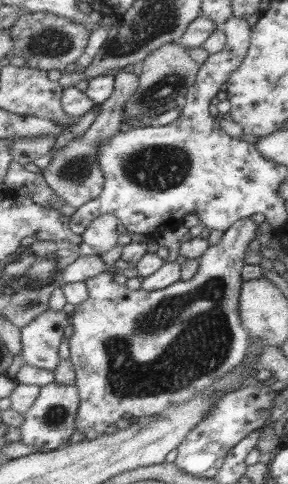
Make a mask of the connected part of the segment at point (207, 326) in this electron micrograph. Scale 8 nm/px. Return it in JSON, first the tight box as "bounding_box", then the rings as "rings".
{"bounding_box":[68,218,258,441],"rings":[[[250,218],[234,221],[225,229],[218,242],[204,249],[204,252],[200,255],[197,271],[191,279],[187,281],[175,281],[175,283],[163,289],[145,291],[140,287],[138,289],[133,289],[126,284],[119,285],[113,282],[108,272],[100,273],[84,281],[88,294],[82,302],[79,302],[78,305],[74,305],[74,310],[69,315],[72,333],[68,340],[69,360],[74,370],[74,387],[78,390],[79,400],[77,415],[75,417],[75,430],[83,433],[84,439],[91,441],[99,437],[107,426],[114,425],[118,419],[123,417],[153,416],[165,412],[165,410],[171,408],[171,406],[177,406],[177,404],[181,404],[181,402],[187,402],[193,398],[193,396],[199,394],[199,392],[207,390],[215,380],[227,376],[227,373],[231,372],[233,368],[239,366],[239,363],[243,362],[243,357],[245,357],[246,349],[249,346],[249,341],[247,341],[248,331],[242,326],[238,310],[239,292],[242,284],[241,267],[245,264],[244,253],[248,249],[247,244],[252,239],[255,239],[257,227],[258,224],[253,222]]]}

